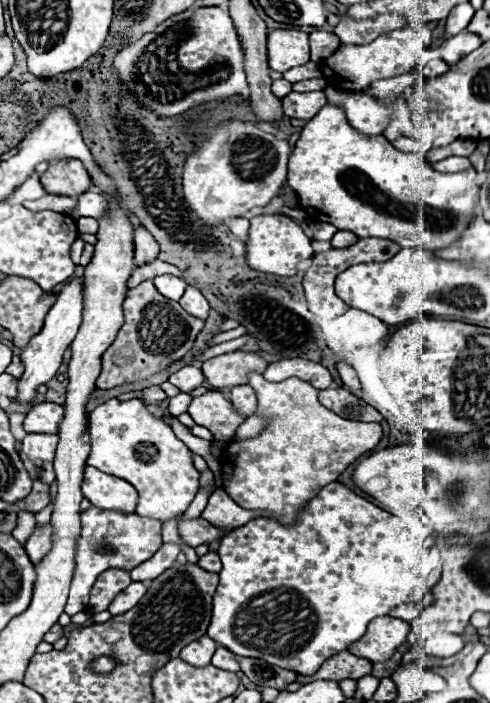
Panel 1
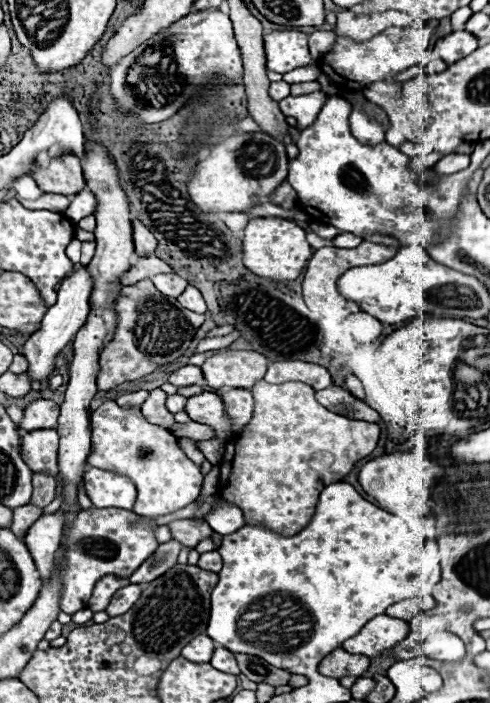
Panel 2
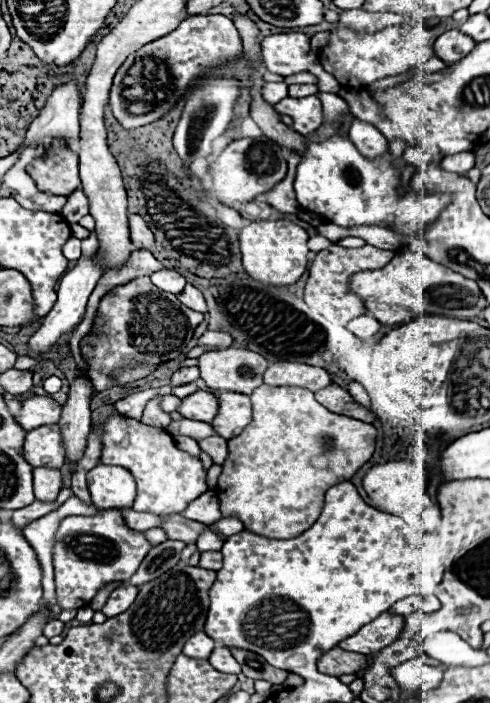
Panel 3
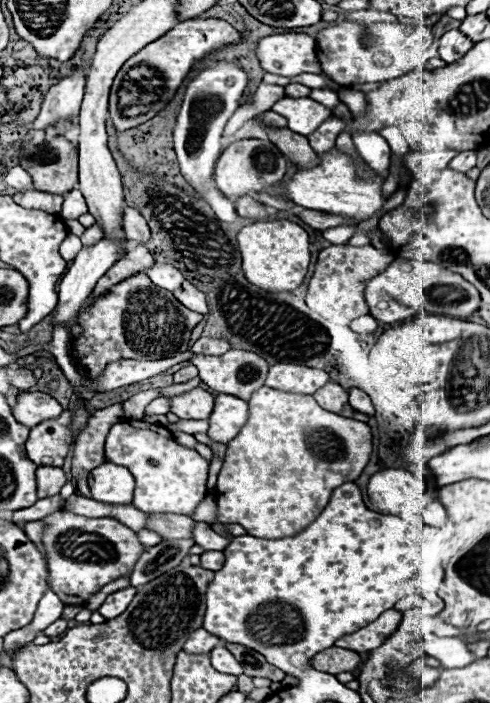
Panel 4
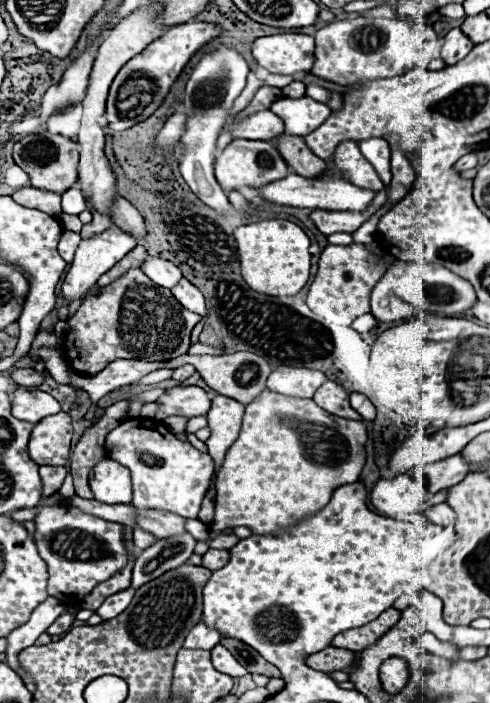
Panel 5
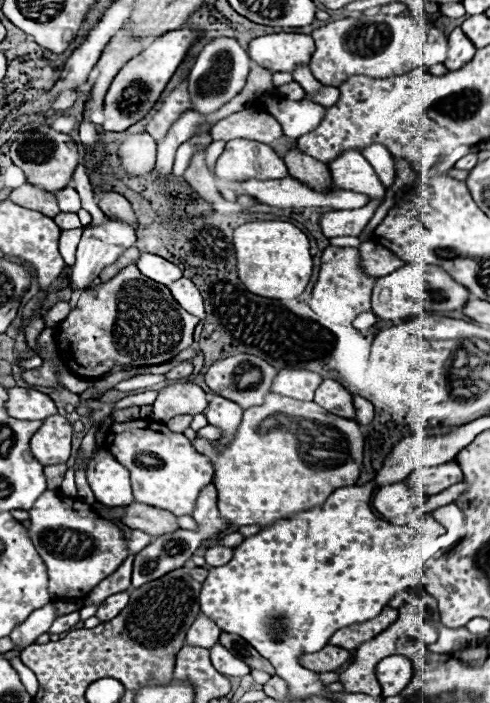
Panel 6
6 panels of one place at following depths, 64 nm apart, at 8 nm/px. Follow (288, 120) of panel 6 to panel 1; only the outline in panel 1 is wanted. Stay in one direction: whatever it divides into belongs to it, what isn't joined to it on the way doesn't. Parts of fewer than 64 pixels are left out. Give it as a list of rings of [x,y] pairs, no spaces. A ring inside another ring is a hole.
[[[290,92],[282,98],[282,110],[290,118],[312,120],[326,102],[324,92]]]

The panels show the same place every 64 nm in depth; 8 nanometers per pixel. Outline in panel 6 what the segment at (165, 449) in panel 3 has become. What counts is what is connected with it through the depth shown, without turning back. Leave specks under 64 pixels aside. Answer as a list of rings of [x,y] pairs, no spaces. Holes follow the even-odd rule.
[[[130,420],[130,422],[116,422],[112,424],[108,436],[106,436],[106,448],[116,456],[120,464],[124,464],[130,470],[134,500],[156,506],[162,510],[168,510],[176,516],[192,514],[196,506],[198,492],[212,482],[212,464],[206,456],[198,454],[190,440],[184,434],[172,432],[166,428],[166,424],[156,424],[154,420]],[[140,454],[154,454],[158,460],[162,460],[160,466],[142,466],[136,462],[136,456]]]

